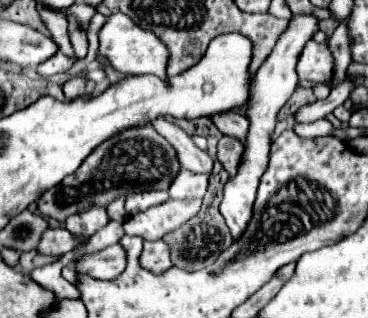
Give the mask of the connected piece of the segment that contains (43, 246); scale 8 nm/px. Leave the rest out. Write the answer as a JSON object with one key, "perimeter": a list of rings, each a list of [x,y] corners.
{"perimeter":[[[56,227],[56,229],[48,229],[40,241],[38,251],[44,255],[54,255],[54,257],[62,257],[64,253],[68,253],[70,249],[74,249],[76,245],[84,243],[86,237],[76,237],[70,235],[68,229],[64,227]]]}

